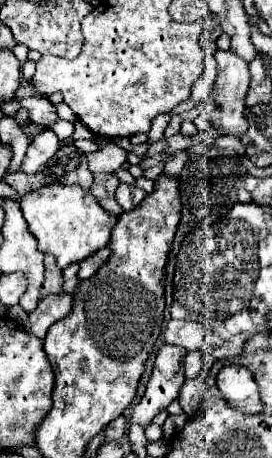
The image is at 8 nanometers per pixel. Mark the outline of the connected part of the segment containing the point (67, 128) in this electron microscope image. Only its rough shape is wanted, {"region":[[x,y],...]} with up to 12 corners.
{"region":[[56,120],[48,126],[60,140],[68,140],[74,132],[74,124]]}

